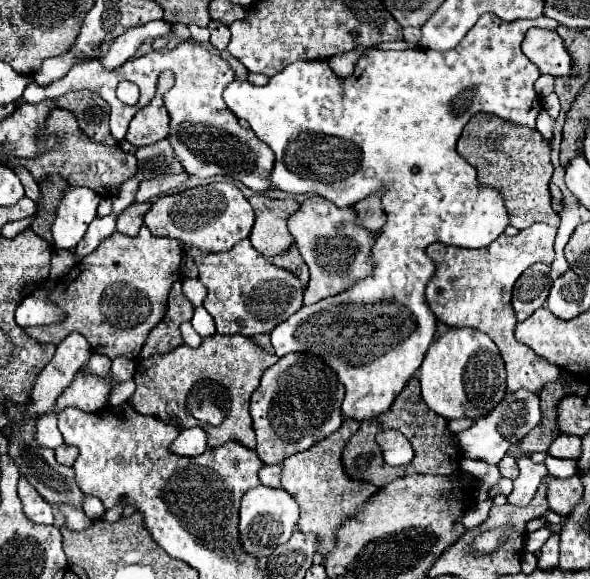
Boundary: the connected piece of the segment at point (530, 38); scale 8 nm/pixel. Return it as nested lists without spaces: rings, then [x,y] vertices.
[[[542,28],[528,30],[522,42],[522,52],[528,56],[530,62],[538,66],[540,74],[560,78],[572,72],[572,56],[568,56],[562,38],[552,30]]]

